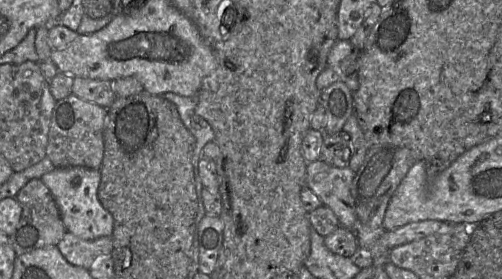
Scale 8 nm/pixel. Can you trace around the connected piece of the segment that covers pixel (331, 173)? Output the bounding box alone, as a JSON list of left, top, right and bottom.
[306,160,356,231]

